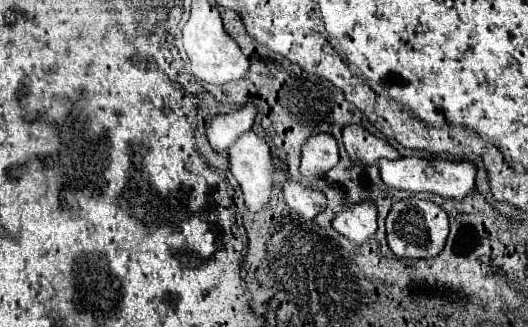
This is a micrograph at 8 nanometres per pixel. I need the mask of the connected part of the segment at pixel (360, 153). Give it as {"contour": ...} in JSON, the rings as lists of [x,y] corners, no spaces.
{"contour":[[[348,125],[342,129],[342,141],[356,165],[376,165],[380,159],[398,159],[398,151],[384,139],[370,135],[358,125]]]}

